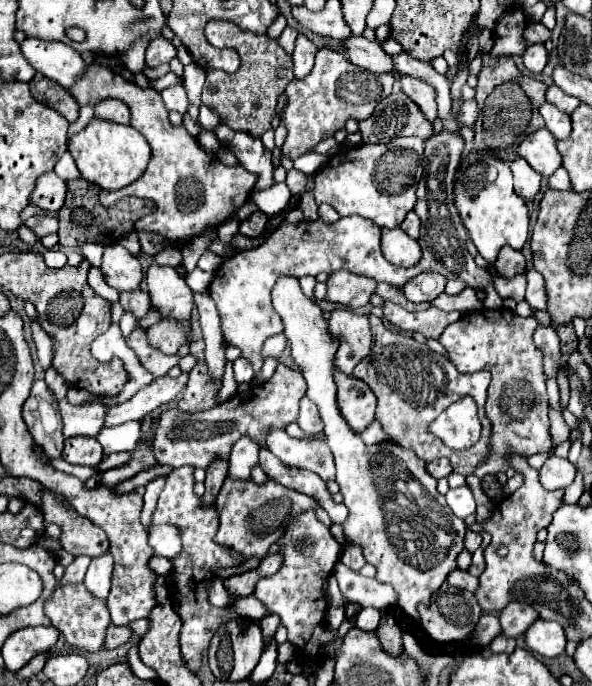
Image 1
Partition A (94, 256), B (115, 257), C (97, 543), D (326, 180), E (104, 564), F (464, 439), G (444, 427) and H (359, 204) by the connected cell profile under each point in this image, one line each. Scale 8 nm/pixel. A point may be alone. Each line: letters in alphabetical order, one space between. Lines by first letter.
A
B
C
D H
E
F G

